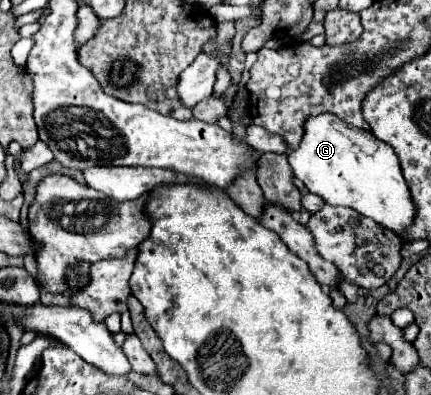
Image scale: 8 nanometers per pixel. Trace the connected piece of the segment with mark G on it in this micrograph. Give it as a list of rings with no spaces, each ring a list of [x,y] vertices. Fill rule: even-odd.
[[[317,114],[305,120],[305,134],[297,150],[289,152],[289,164],[293,168],[293,174],[305,184],[305,188],[311,194],[321,196],[327,204],[339,204],[339,206],[349,206],[357,210],[363,216],[373,218],[381,226],[387,226],[395,234],[403,234],[403,230],[413,222],[413,202],[409,198],[409,188],[407,182],[401,174],[399,158],[393,152],[393,148],[379,138],[375,138],[371,132],[351,126],[343,122],[335,114]]]

